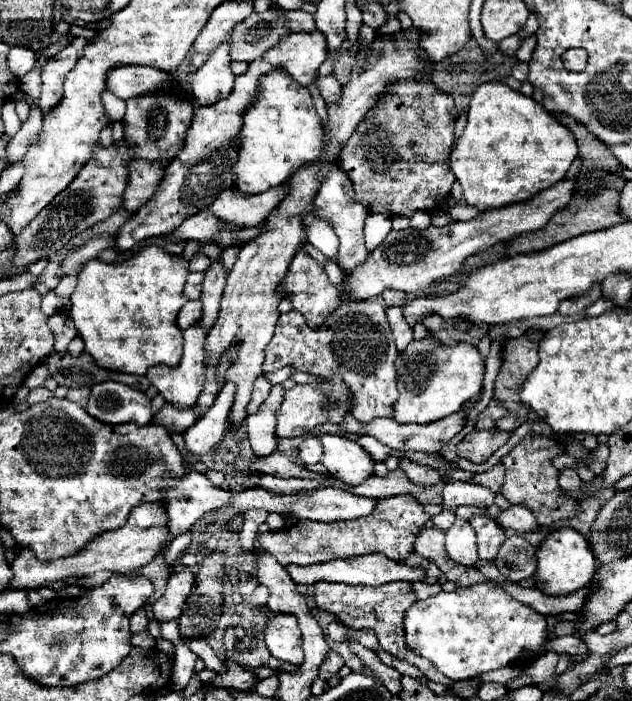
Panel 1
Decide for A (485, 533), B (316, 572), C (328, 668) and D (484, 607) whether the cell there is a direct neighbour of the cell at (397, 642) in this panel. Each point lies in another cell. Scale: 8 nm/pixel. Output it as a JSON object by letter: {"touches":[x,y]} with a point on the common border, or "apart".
{"A":"apart","B":{"touches":[362,585]},"C":"apart","D":{"touches":[418,653]}}

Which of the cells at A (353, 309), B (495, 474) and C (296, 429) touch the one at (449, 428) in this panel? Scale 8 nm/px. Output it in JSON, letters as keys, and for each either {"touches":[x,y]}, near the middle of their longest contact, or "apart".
{"A":{"touches":[370,420]},"B":"apart","C":{"touches":[343,416]}}

